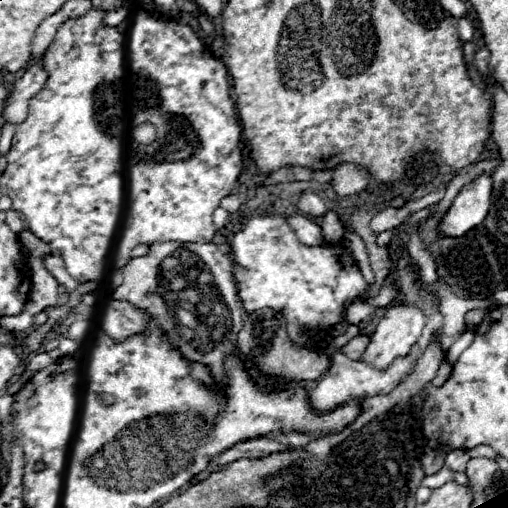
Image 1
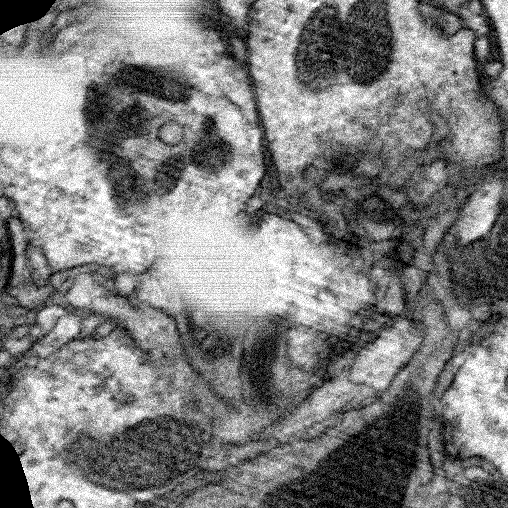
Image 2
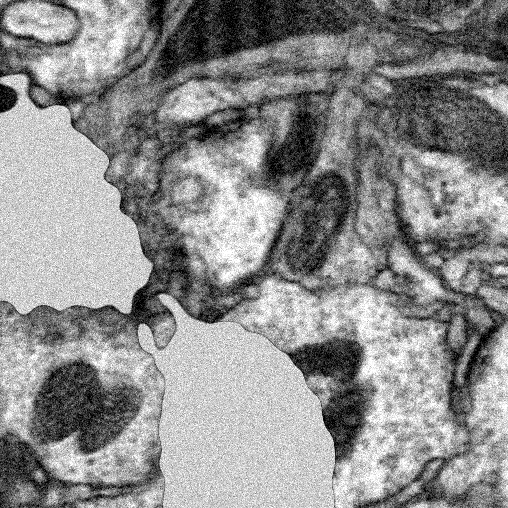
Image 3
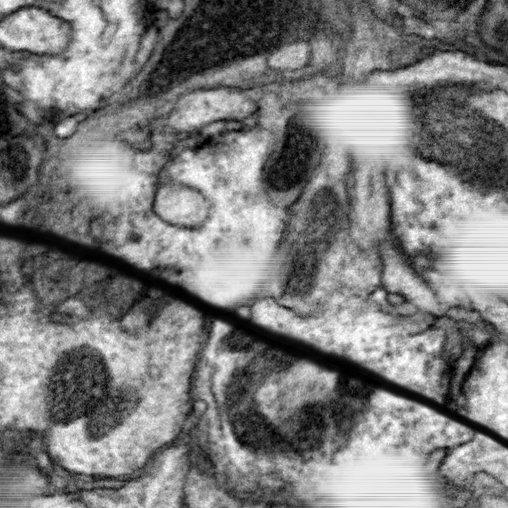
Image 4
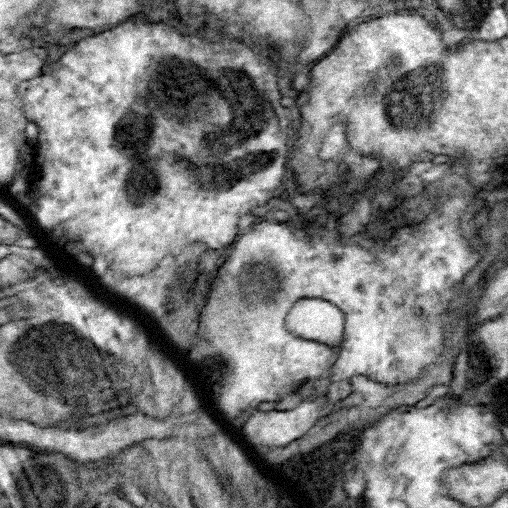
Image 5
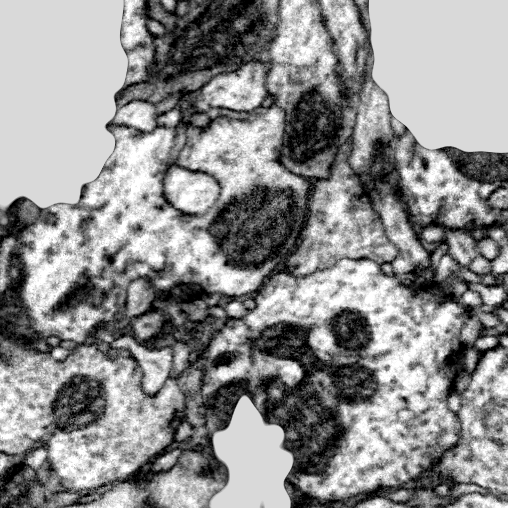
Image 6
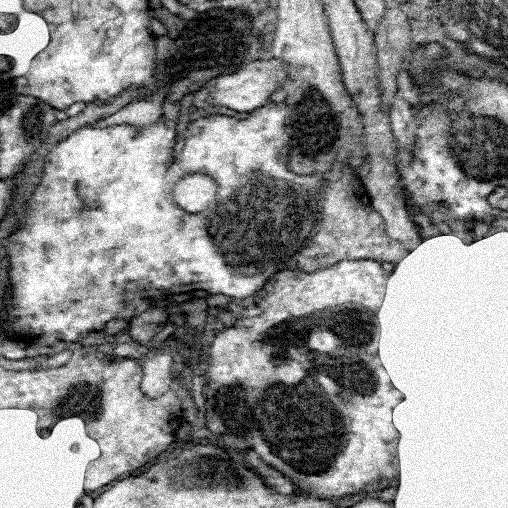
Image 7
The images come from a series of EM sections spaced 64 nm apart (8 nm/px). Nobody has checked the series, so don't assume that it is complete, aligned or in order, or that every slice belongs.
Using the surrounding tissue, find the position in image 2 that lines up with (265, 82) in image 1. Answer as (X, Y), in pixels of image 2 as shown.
(283, 85)

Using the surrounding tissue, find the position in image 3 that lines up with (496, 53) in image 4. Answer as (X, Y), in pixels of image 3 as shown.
(498, 47)

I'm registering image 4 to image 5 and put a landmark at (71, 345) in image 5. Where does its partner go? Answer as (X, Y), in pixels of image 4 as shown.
(466, 168)

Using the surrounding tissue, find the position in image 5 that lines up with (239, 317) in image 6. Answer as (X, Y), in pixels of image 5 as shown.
(254, 200)

